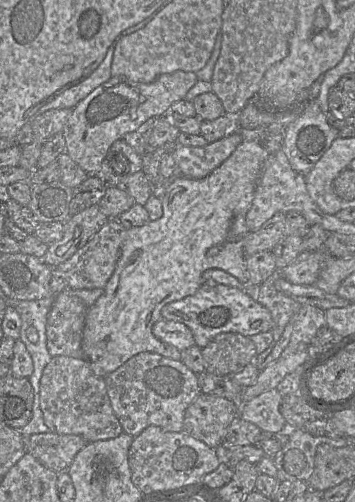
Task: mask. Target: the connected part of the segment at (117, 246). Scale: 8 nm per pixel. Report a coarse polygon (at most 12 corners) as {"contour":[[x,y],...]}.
{"contour":[[109,221],[52,269],[70,289],[104,289],[127,229]]}

